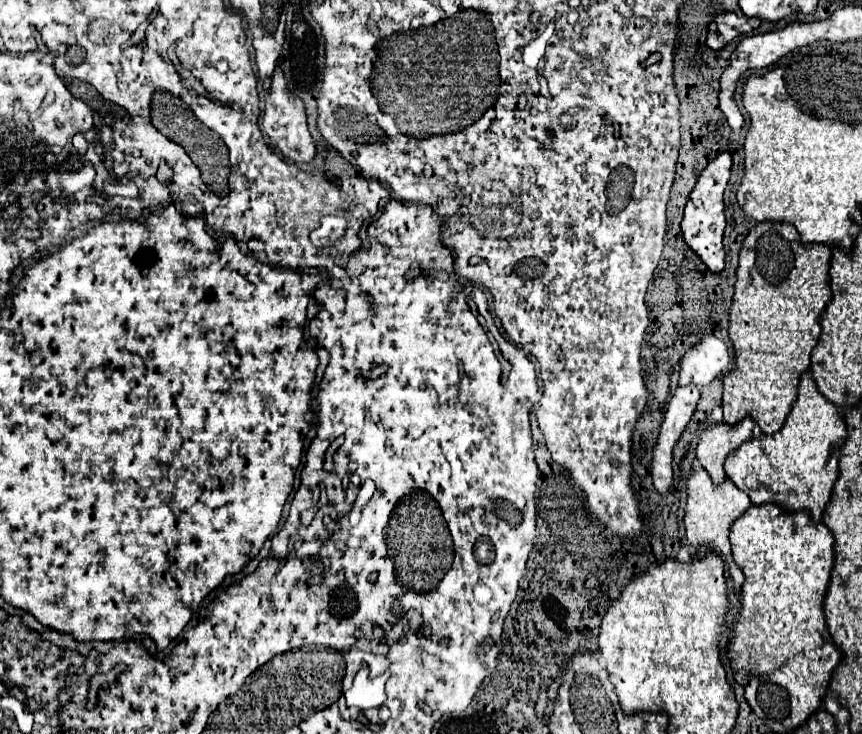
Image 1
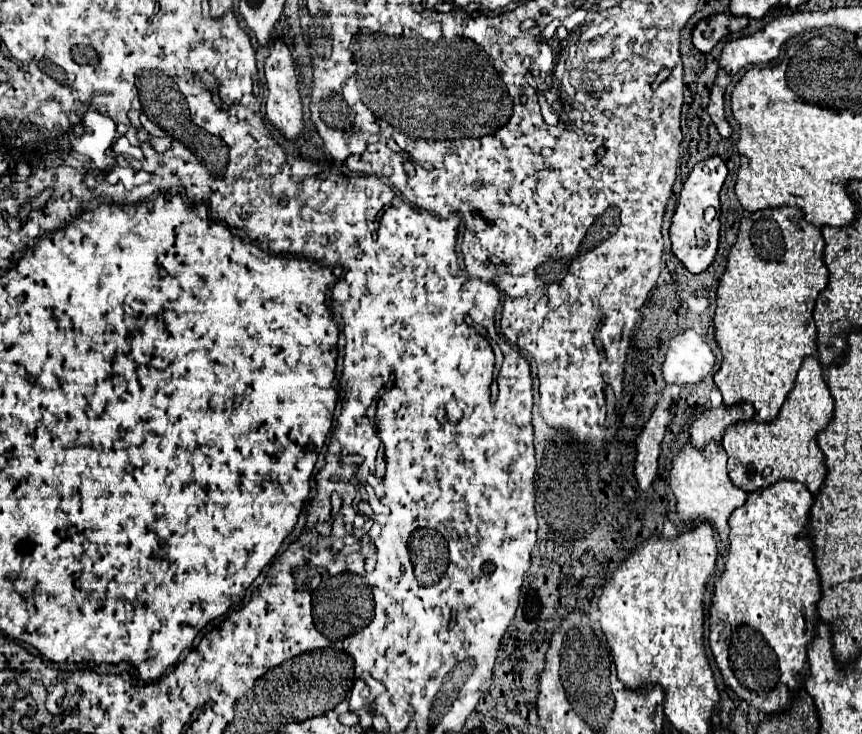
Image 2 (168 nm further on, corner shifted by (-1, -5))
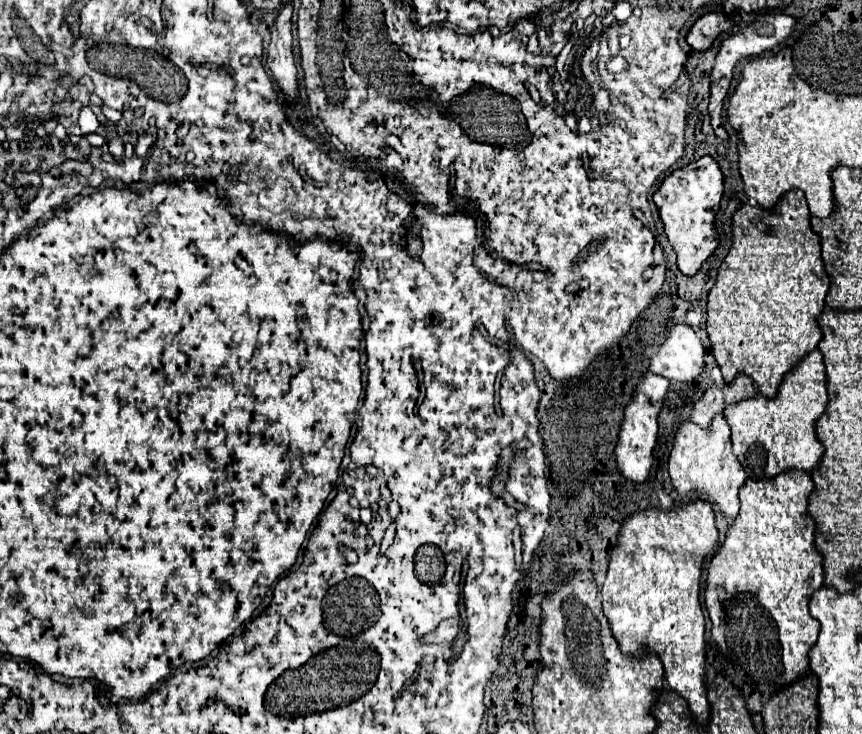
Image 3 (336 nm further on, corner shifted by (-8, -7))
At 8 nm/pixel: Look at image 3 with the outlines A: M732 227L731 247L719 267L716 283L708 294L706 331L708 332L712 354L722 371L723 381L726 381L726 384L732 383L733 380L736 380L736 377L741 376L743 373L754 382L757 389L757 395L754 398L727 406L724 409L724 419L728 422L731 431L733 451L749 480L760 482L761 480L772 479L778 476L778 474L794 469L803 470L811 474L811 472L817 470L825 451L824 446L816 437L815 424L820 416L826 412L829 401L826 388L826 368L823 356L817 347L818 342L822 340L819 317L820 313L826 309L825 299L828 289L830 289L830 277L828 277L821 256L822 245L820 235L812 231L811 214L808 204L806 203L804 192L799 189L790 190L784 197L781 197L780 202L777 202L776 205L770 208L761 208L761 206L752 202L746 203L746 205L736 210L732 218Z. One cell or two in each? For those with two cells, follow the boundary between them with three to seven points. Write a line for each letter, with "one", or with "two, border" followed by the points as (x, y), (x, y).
A: two, border (816, 348), (808, 351), (793, 369), (782, 378), (774, 397), (769, 398), (757, 393)

